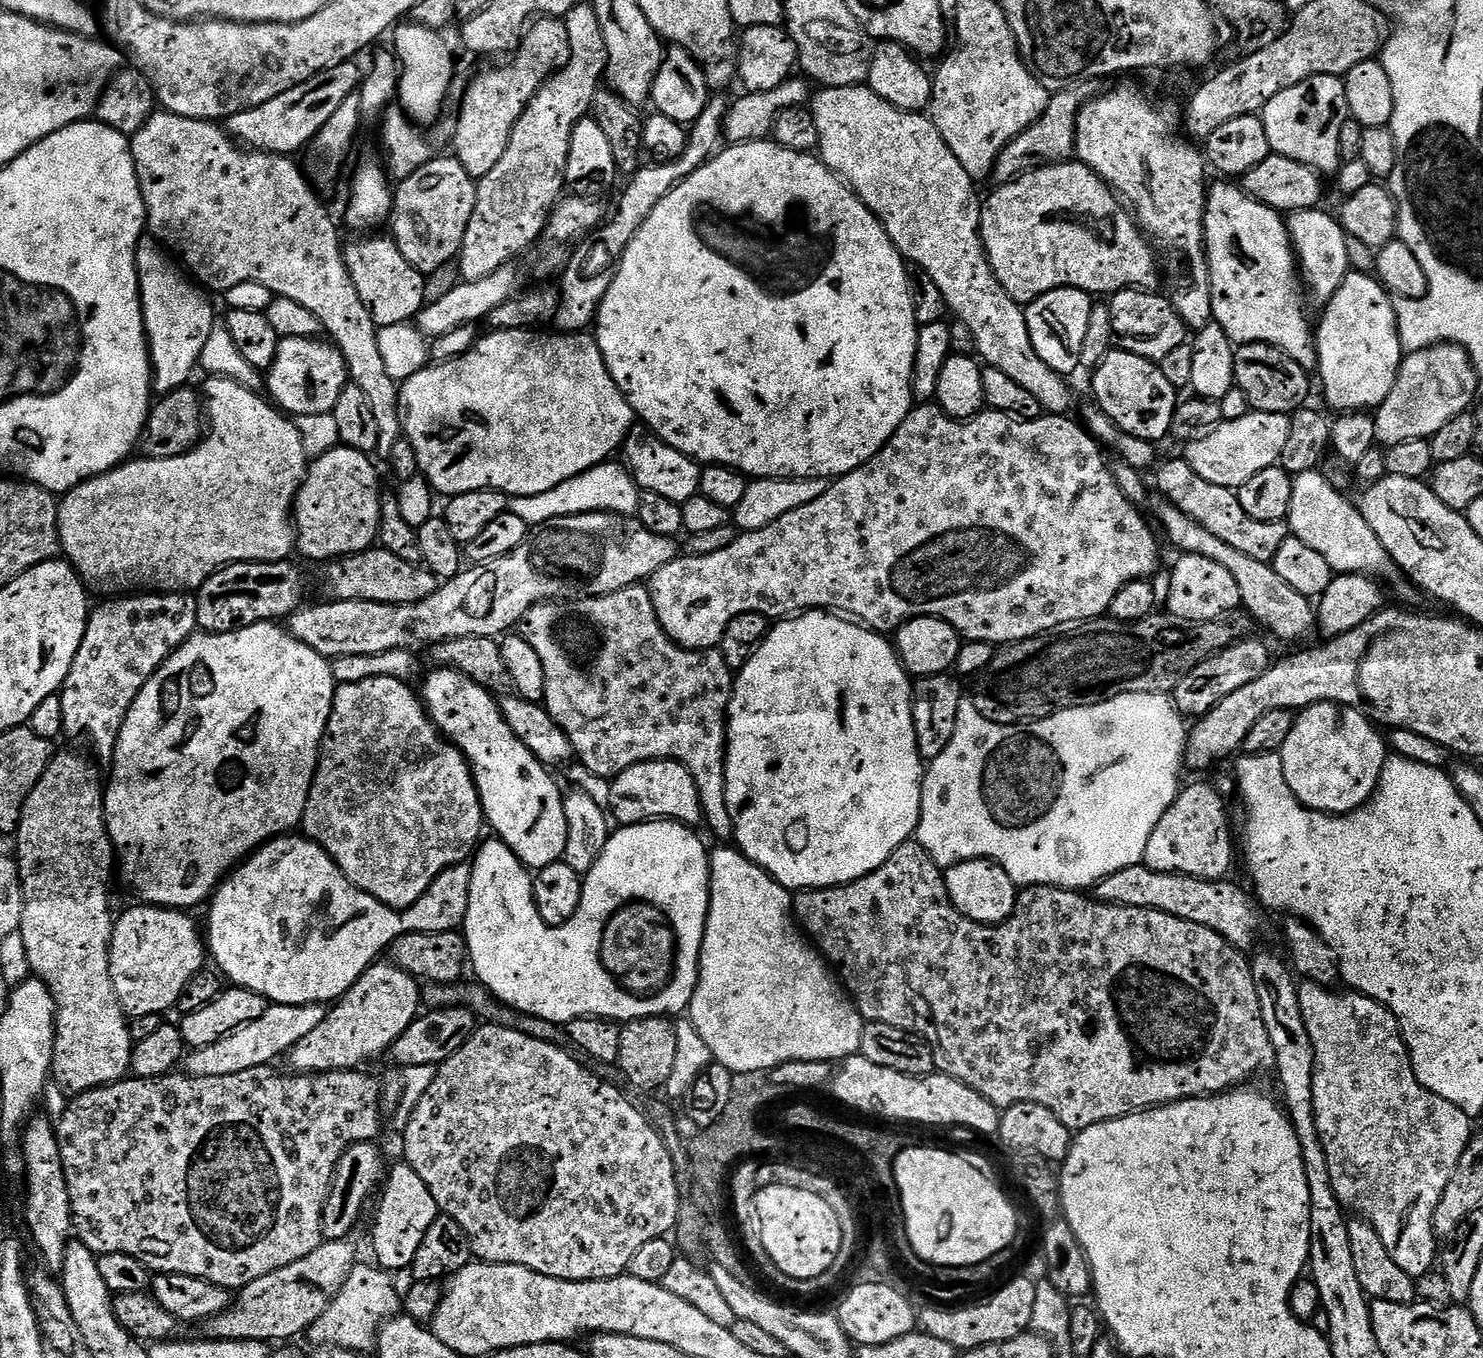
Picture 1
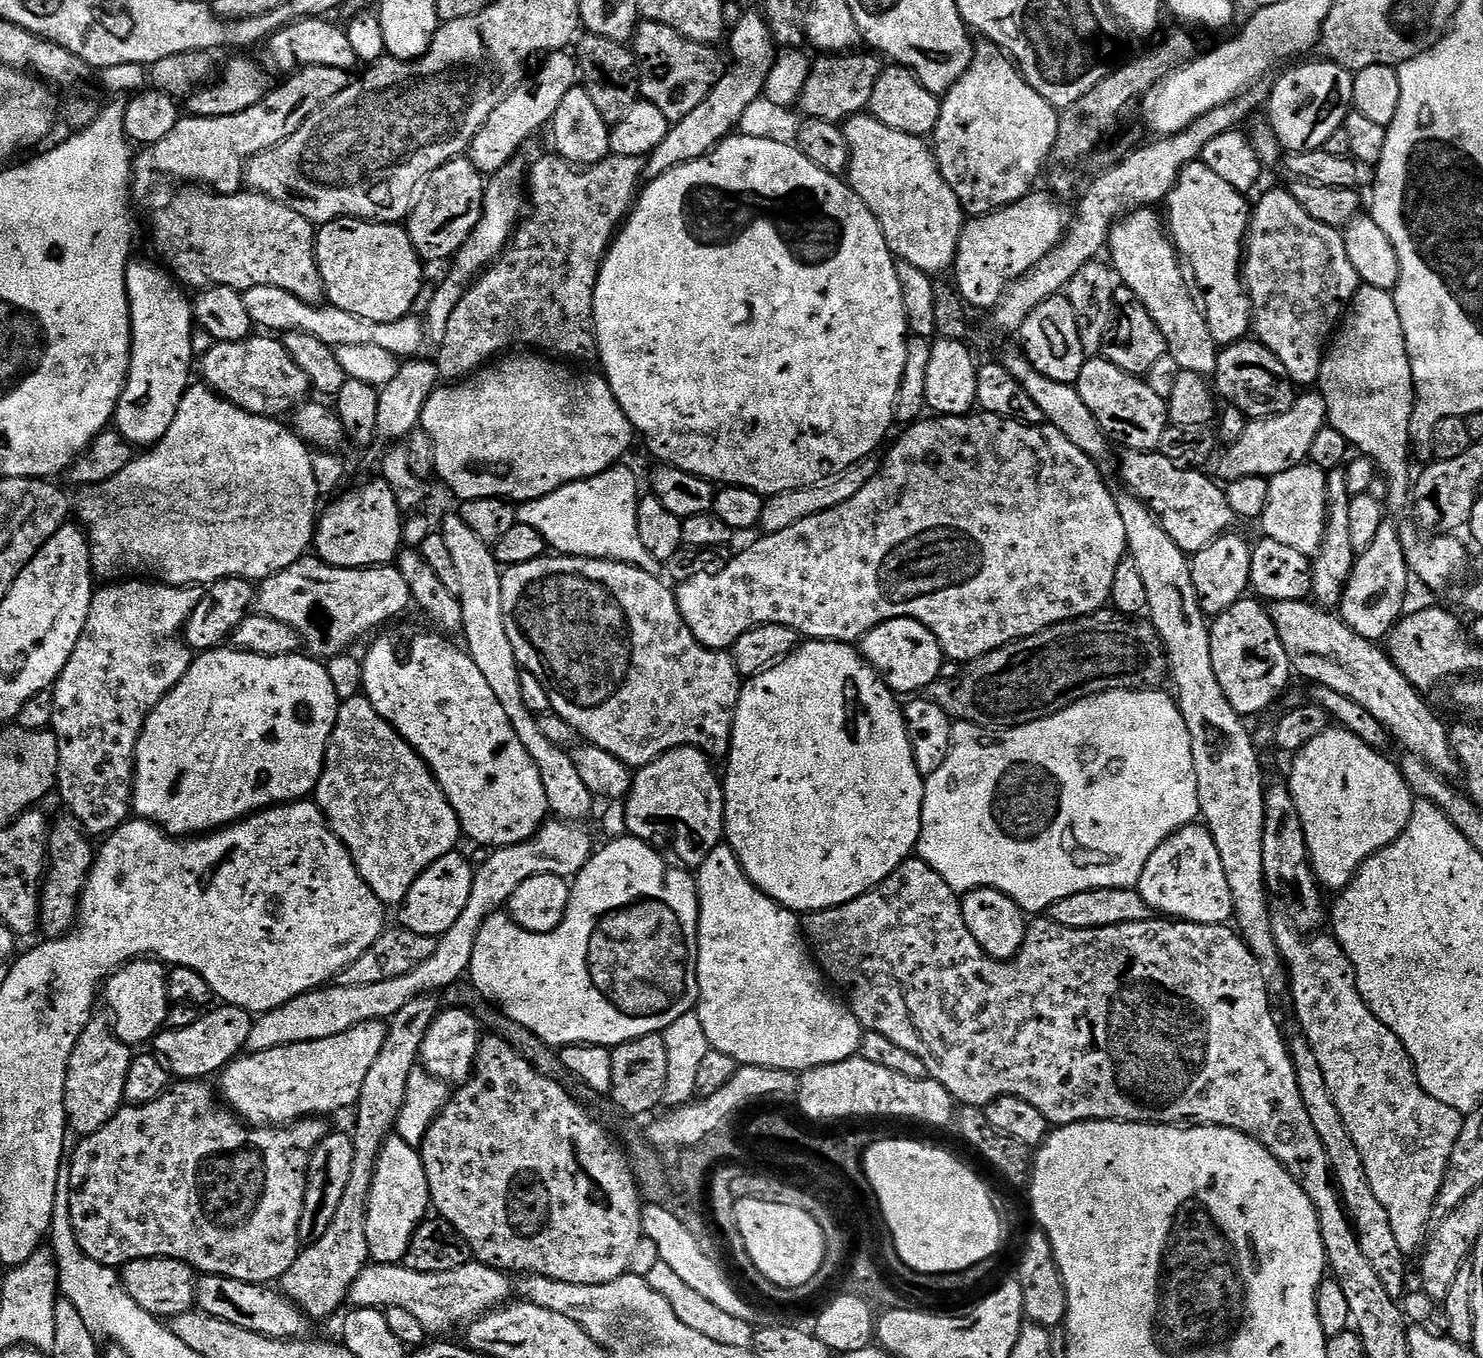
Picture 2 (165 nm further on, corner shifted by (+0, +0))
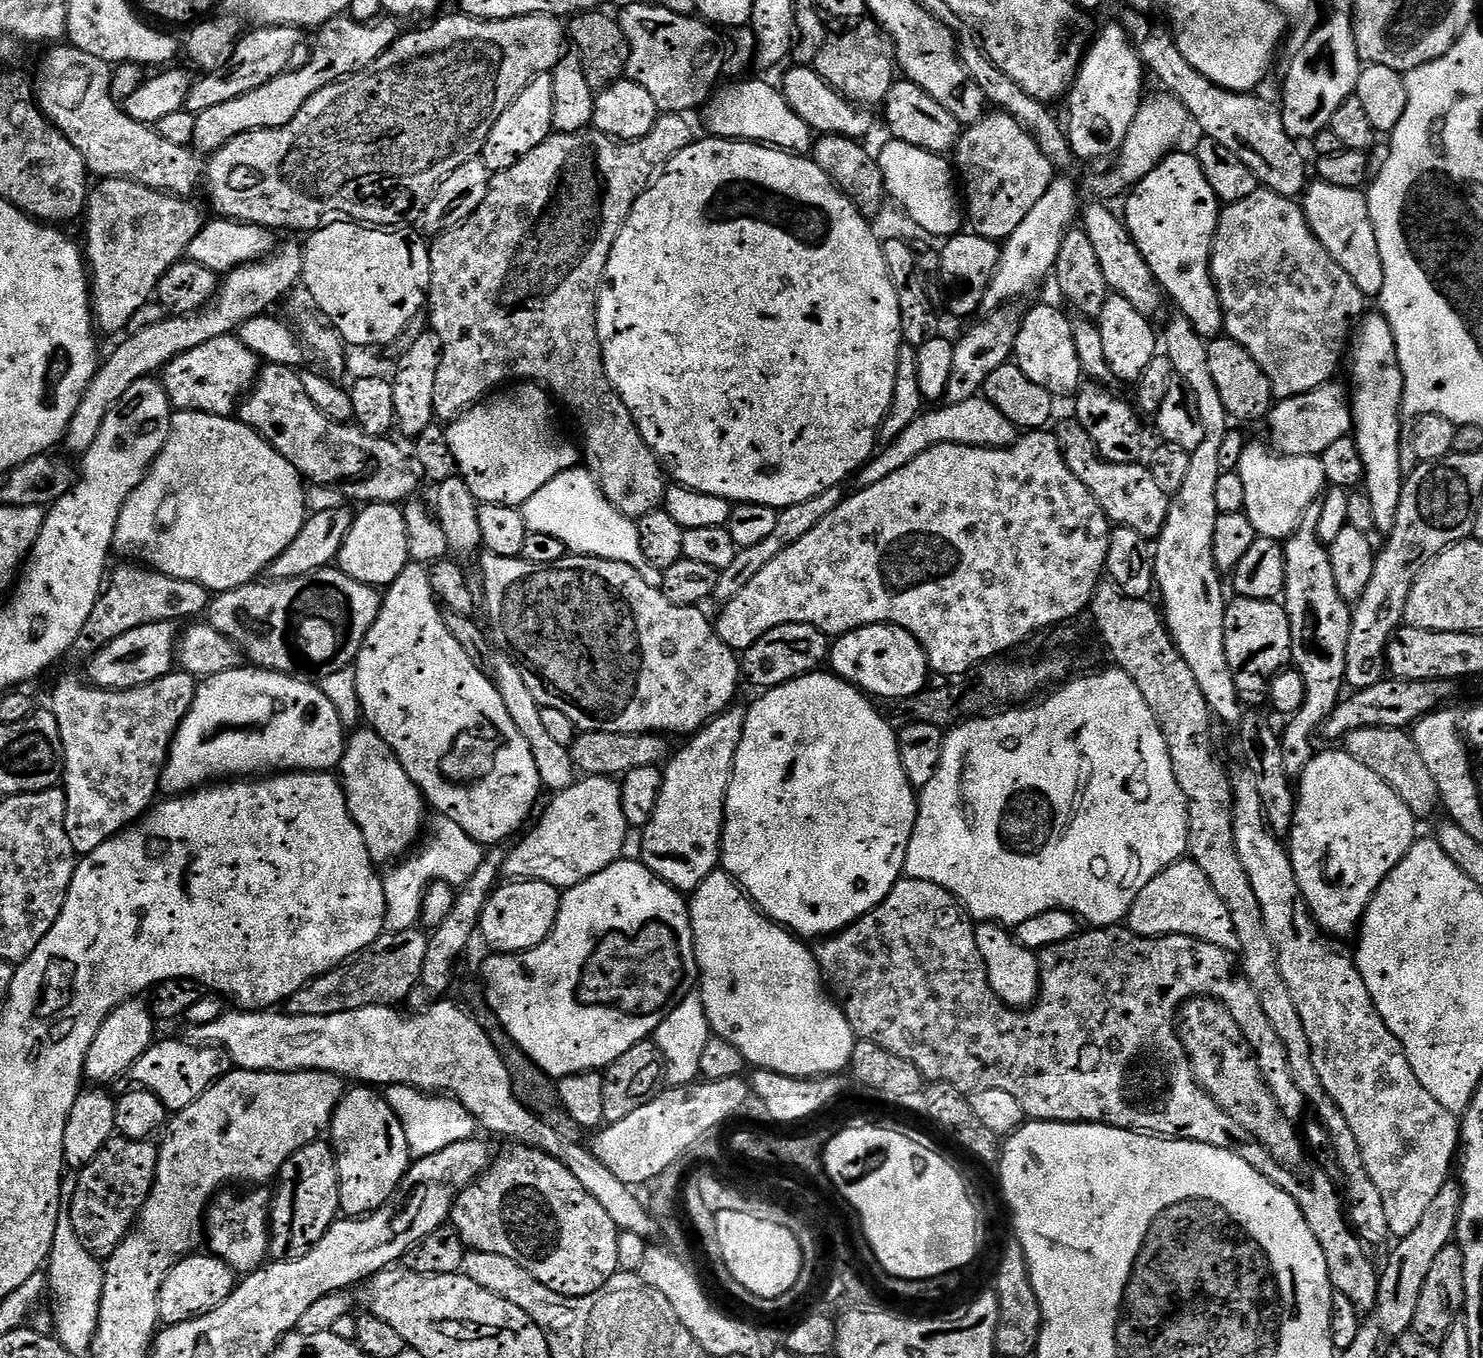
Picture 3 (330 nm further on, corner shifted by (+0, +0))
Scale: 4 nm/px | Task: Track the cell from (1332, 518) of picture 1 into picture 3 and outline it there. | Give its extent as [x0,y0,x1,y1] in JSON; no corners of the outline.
[1238,443,1326,542]

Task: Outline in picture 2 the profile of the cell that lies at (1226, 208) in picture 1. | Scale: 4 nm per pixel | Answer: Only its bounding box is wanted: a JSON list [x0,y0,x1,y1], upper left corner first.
[1166,159,1252,346]

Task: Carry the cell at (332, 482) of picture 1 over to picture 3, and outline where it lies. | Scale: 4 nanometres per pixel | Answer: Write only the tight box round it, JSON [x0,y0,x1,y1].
[338,504,410,590]

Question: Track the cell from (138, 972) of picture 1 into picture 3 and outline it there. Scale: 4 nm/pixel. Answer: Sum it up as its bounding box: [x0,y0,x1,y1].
[84,998,157,1086]

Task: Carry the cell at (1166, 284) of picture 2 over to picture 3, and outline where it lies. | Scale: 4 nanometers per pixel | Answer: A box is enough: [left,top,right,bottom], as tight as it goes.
[1154,315,1246,726]

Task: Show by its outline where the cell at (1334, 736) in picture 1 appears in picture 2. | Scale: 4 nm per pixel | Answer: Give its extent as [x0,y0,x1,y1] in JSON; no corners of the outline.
[1286,726,1414,894]

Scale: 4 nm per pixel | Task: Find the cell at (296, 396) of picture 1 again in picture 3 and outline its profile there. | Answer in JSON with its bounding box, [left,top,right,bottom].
[162,334,261,416]

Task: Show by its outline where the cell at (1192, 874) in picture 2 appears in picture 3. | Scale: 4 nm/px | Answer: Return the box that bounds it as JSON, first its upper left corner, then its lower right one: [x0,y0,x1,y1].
[1126,858,1240,954]

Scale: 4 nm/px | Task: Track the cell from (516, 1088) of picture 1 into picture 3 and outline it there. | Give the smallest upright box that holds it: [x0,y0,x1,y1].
[451,1154,620,1296]

